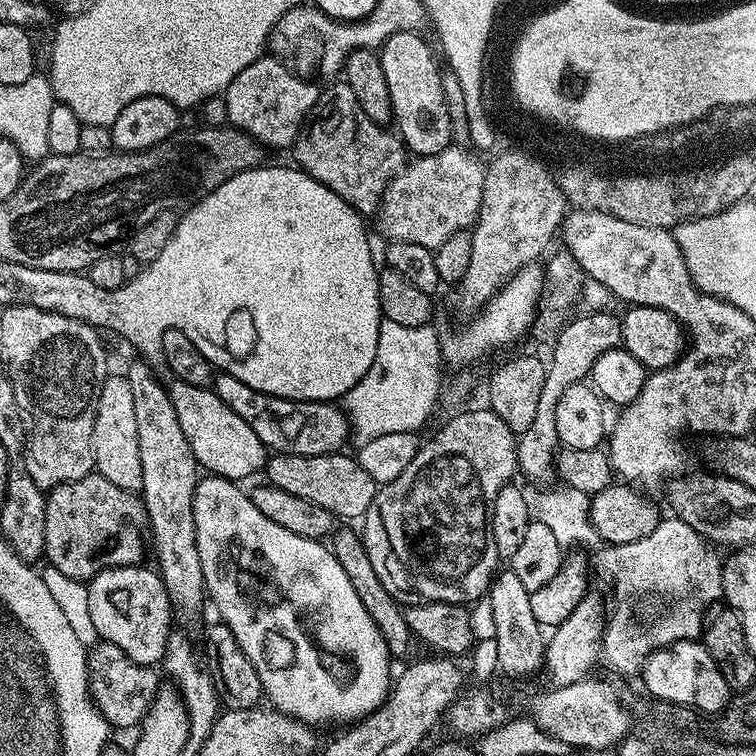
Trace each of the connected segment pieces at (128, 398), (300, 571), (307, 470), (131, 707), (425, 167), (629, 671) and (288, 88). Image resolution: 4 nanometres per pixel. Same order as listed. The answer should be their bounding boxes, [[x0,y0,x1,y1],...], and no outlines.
[[92,375,142,492],[194,475,394,726],[266,454,378,522],[88,642,162,729],[374,146,486,250],[594,518,724,676],[222,54,321,150]]

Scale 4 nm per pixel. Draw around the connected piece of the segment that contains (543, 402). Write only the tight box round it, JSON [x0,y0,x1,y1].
[516,310,621,486]

